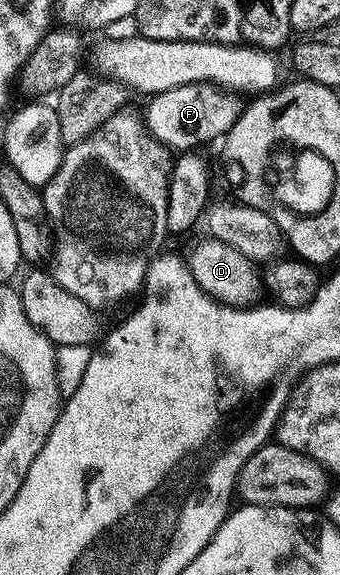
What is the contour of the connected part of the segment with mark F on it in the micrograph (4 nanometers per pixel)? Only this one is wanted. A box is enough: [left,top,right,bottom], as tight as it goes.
[143,81,243,151]

